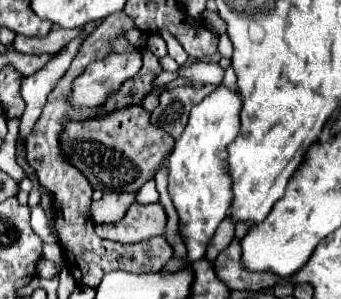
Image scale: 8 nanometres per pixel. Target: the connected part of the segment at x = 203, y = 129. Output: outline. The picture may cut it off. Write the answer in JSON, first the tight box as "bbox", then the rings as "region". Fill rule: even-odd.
{"bbox":[162,85,242,273],"region":[[[218,85],[202,103],[194,105],[190,111],[188,125],[182,137],[176,141],[174,151],[168,159],[168,191],[180,215],[180,233],[186,243],[186,257],[172,257],[162,273],[175,272],[184,263],[194,263],[204,257],[208,241],[212,239],[220,221],[228,215],[232,203],[232,187],[224,169],[226,145],[236,139],[240,129],[242,97],[224,85]]]}

